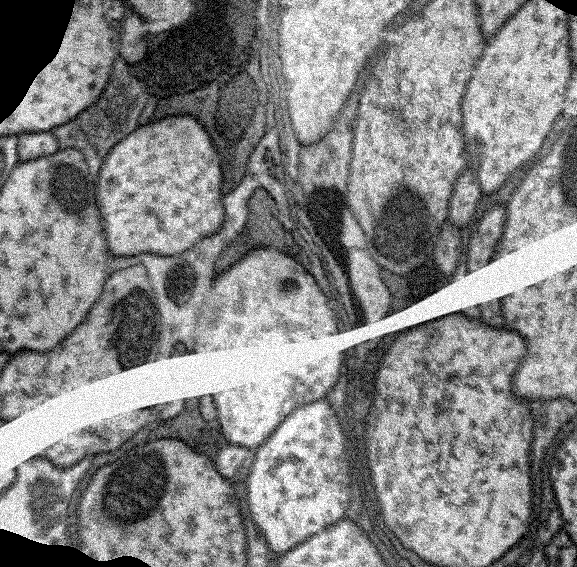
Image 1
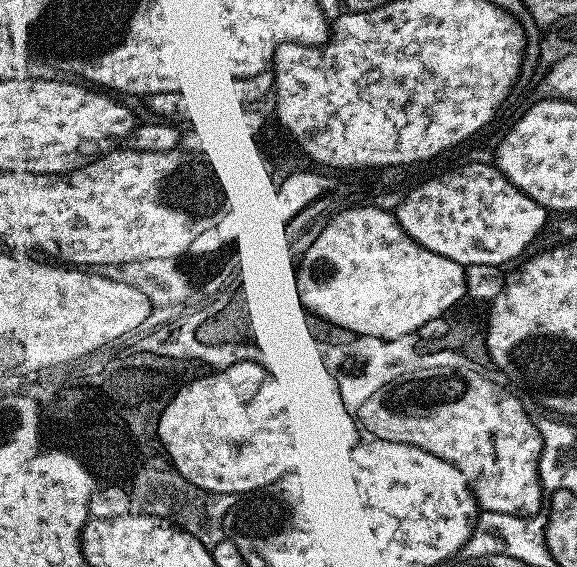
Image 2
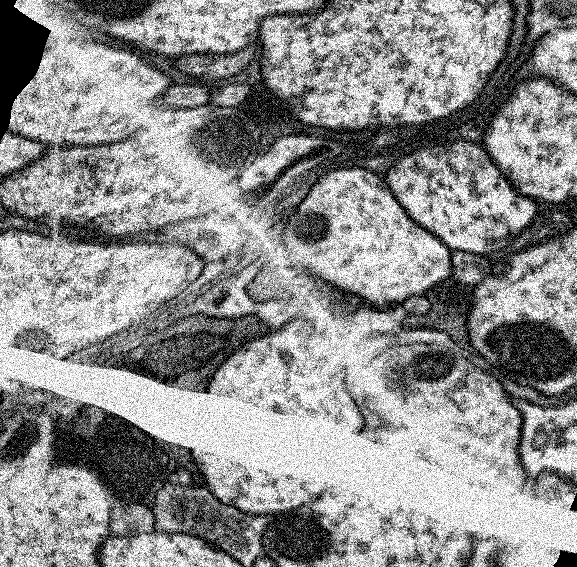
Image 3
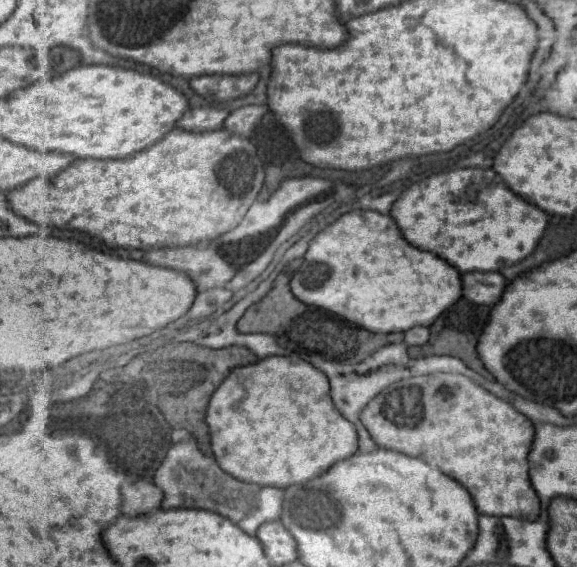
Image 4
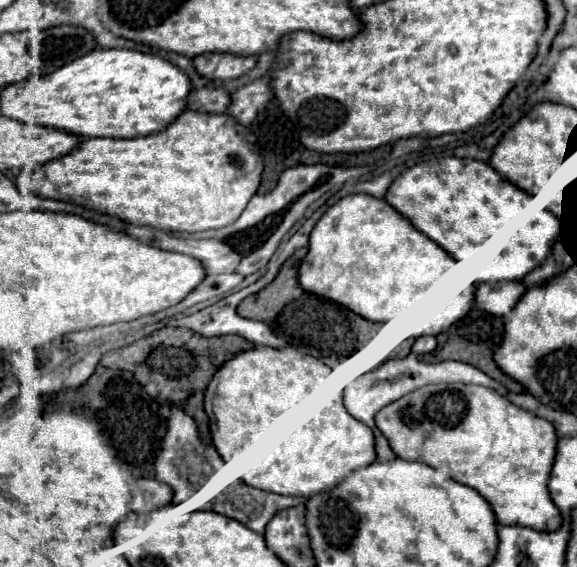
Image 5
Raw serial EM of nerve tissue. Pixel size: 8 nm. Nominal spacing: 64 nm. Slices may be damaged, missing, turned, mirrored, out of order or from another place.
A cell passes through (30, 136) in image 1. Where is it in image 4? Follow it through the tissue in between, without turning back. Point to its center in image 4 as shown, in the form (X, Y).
(279, 547)

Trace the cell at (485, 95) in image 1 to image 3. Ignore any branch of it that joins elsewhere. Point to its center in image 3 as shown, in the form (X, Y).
(79, 95)

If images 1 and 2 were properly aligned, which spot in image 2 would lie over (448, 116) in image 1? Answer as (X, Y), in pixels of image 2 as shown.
(70, 182)

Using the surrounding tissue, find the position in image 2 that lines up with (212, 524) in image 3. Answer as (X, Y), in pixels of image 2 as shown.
(181, 505)

